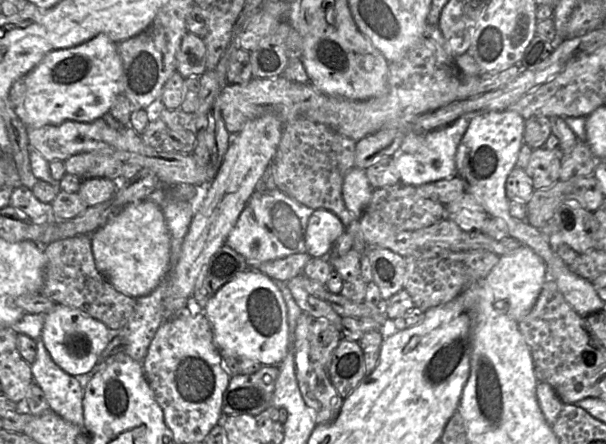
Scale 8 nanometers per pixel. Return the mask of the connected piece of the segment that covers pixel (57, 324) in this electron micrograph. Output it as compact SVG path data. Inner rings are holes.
M55 304L44 315L41 339L55 364L72 376L93 372L112 337L113 332L104 323L79 309Z

